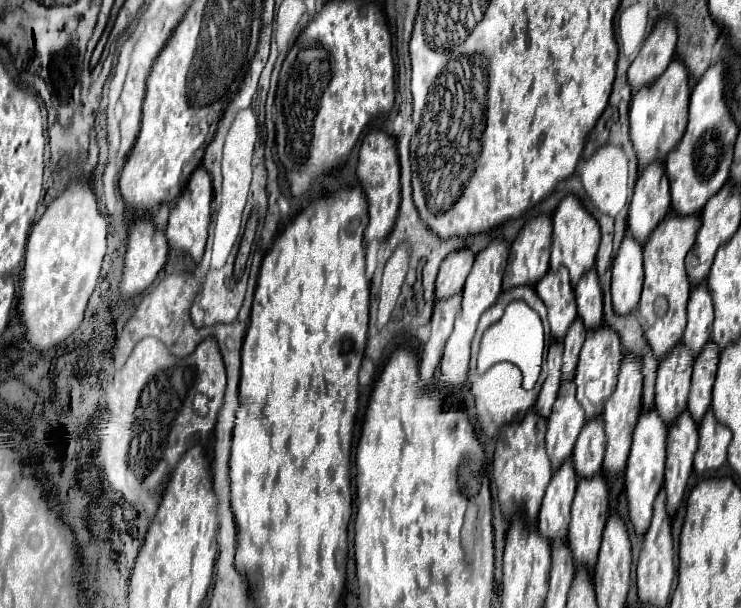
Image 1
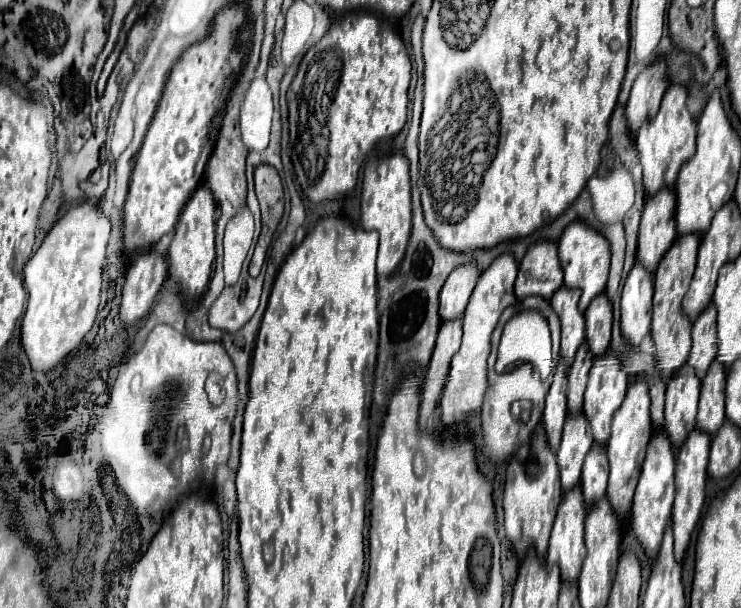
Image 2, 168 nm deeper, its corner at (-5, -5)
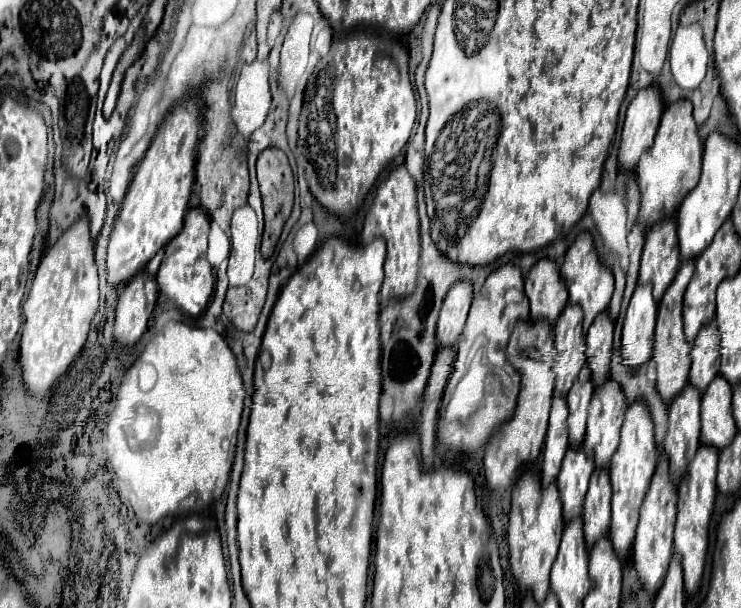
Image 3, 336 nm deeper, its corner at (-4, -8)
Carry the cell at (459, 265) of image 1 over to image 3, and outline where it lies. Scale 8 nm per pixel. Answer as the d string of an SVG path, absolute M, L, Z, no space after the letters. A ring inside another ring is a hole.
M457 281L449 295L443 299L441 315L437 321L437 343L439 347L451 347L463 331L469 305L473 299L473 287L469 281Z

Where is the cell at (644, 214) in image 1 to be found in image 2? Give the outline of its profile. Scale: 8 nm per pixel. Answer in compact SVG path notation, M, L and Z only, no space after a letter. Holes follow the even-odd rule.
M664 188L644 204L644 214L638 234L638 260L654 274L668 248L678 238L676 232L676 196Z

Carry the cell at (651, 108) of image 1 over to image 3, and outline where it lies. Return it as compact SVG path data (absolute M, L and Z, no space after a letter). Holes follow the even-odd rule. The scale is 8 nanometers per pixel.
M685 99L669 103L663 111L653 147L649 151L645 151L645 155L641 155L641 159L637 163L635 175L637 175L637 183L639 183L639 191L641 191L639 223L643 227L651 227L651 223L657 223L661 219L671 219L675 215L675 211L679 209L683 197L699 181L703 143L697 135L697 125L695 125L691 111L693 111L693 107Z

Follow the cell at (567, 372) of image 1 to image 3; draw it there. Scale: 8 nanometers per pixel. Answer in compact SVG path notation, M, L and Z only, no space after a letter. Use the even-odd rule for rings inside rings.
M585 363L585 367L579 371L577 383L569 389L567 405L569 405L569 441L573 447L583 443L585 437L585 421L587 421L587 405L593 395L593 381L591 371Z

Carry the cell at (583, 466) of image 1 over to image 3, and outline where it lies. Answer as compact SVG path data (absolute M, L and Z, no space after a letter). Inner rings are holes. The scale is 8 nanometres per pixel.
M595 469L589 481L589 491L585 495L585 511L583 511L585 539L589 549L609 529L609 519L611 519L609 501L611 501L609 471Z

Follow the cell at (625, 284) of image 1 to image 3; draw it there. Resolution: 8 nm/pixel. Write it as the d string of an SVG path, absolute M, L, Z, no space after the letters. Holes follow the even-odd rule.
M637 285L623 321L623 337L621 337L623 365L637 367L649 361L653 351L655 319L657 319L657 303L649 287Z

